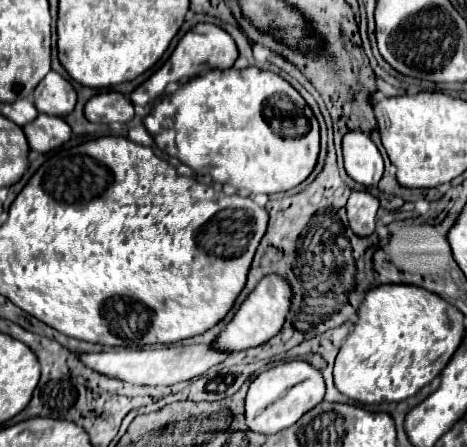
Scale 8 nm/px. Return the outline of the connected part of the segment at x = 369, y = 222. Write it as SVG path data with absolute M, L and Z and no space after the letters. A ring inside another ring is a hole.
M353 192L347 202L347 220L349 228L359 236L369 236L375 230L375 214L379 200L369 192Z

